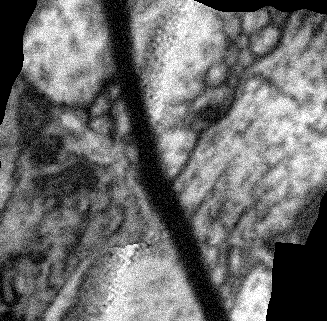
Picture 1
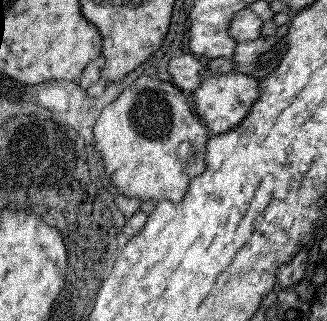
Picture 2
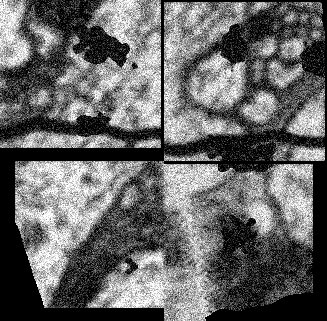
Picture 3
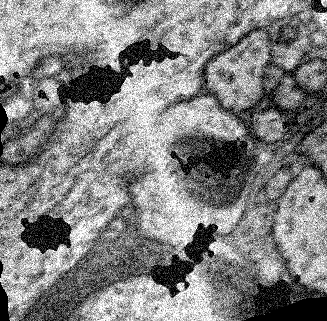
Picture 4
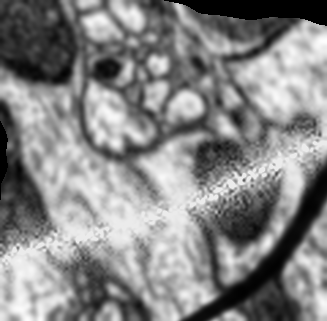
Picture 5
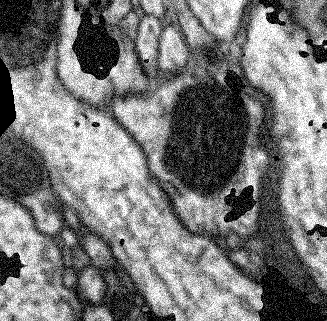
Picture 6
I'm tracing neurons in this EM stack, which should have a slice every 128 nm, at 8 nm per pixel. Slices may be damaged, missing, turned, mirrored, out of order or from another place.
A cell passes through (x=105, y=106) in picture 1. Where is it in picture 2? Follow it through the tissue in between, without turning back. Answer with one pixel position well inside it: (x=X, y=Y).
(x=92, y=73)

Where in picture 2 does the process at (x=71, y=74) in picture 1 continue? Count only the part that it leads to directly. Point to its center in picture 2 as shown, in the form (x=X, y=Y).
(x=40, y=40)

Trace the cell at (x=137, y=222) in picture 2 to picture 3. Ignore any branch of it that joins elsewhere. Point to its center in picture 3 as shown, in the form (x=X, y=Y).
(x=131, y=196)

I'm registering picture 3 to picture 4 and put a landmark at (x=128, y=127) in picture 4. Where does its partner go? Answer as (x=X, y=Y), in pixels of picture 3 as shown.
(x=120, y=120)

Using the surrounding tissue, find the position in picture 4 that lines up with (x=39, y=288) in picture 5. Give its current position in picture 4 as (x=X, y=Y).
(x=72, y=21)

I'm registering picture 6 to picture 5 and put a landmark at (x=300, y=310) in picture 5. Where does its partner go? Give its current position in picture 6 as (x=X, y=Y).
(x=322, y=274)

